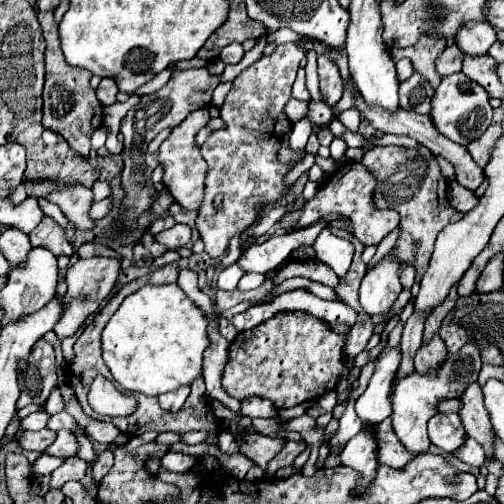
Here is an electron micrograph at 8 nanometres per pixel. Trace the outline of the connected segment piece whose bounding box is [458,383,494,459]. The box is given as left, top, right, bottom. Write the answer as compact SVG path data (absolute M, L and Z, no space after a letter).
M472 383L464 395L460 395L460 419L464 423L464 429L470 437L474 437L486 451L486 457L492 459L492 441L494 441L494 431L490 425L488 411L484 409L482 401L482 391L478 383Z

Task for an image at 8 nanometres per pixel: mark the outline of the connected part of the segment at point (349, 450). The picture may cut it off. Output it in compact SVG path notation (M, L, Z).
M368 431L358 433L348 441L348 445L340 453L342 465L348 465L356 469L362 475L362 485L368 485L376 473L378 461L376 461L376 441Z

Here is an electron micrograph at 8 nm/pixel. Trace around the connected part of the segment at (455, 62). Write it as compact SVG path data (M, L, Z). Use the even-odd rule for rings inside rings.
M450 45L444 49L444 53L436 59L436 71L440 73L440 77L452 75L456 71L462 69L462 51L456 45Z

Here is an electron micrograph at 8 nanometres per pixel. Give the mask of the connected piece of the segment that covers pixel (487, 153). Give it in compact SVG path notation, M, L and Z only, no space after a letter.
M492 123L478 141L474 141L474 143L468 145L474 161L476 161L480 167L484 167L484 165L488 163L488 157L492 157L492 147L496 145L496 139L498 139L500 135L502 135L500 123Z

